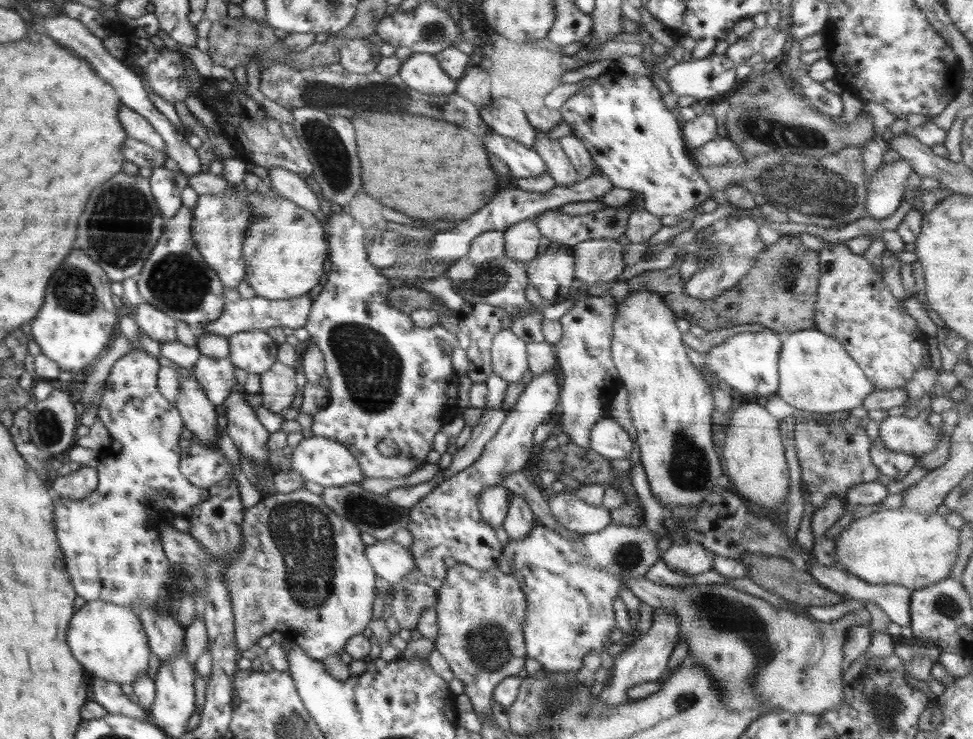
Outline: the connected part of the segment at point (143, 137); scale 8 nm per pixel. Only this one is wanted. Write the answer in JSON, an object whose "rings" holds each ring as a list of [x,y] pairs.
{"rings":[[[120,106],[119,118],[120,122],[123,123],[124,130],[127,131],[128,137],[145,142],[154,149],[166,150],[162,136],[144,116],[127,106]]]}

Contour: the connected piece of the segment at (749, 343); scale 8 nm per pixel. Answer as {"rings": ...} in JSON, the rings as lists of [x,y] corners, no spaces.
{"rings":[[[772,329],[762,332],[740,332],[728,337],[706,355],[710,370],[743,397],[747,394],[773,396],[779,386],[778,362],[784,336]]]}

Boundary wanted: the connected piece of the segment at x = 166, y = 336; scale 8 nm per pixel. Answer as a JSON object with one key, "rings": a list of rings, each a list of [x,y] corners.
{"rings":[[[139,295],[140,304],[134,308],[136,319],[140,329],[144,330],[149,338],[160,344],[176,341],[176,322],[175,319],[158,308],[148,304],[142,295]]]}

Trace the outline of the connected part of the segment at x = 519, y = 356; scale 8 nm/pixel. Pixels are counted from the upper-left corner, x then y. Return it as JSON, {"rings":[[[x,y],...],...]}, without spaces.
{"rings":[[[511,329],[496,333],[491,347],[492,372],[509,383],[522,380],[526,370],[529,370],[527,346]]]}

